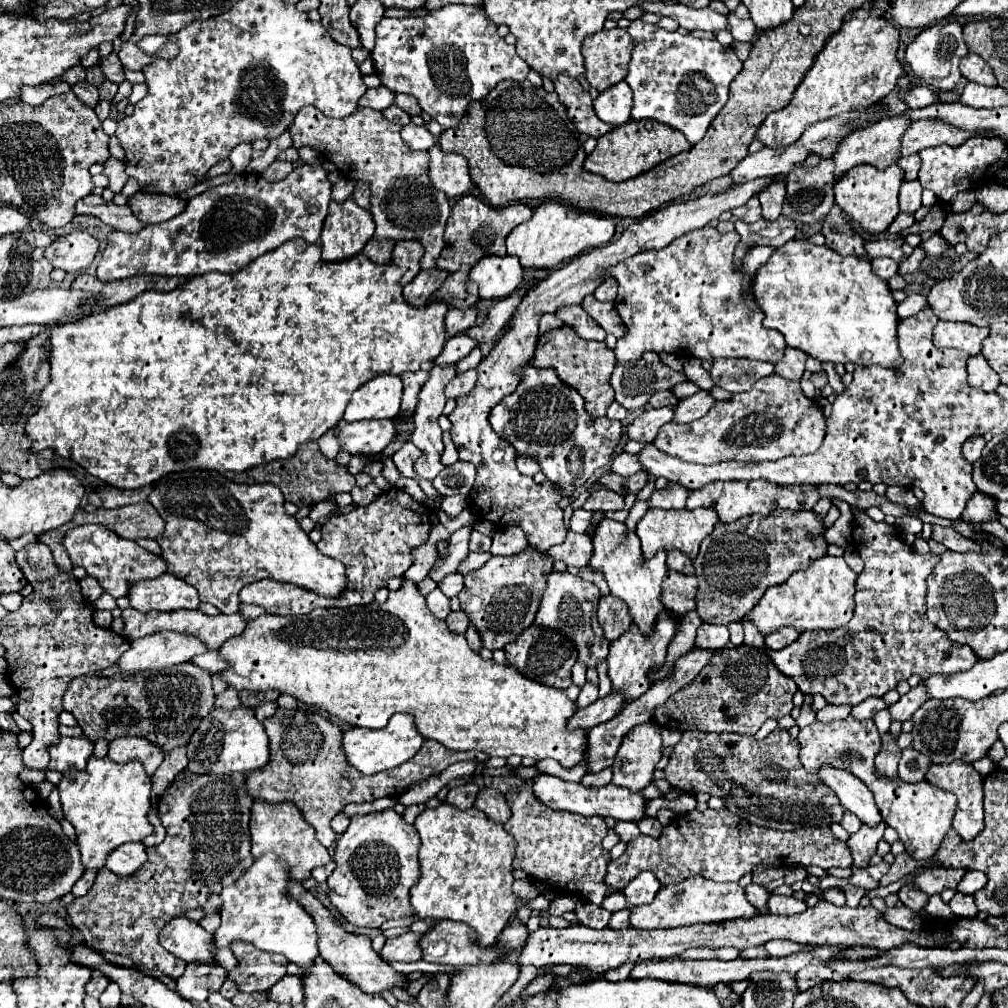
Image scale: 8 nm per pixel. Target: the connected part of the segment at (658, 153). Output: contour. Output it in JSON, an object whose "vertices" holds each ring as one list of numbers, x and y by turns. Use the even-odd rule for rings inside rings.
{"vertices":[[629,121,625,125,613,127,609,133,597,139,597,147,585,159,585,169,589,173,603,175,609,181,625,181,637,177,665,159,691,149,691,143,675,129,661,125,659,121]]}

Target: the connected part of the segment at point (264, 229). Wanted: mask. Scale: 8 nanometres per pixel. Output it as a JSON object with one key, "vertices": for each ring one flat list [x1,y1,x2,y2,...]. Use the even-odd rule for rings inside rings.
{"vertices":[[321,165,295,167,277,183,269,183,261,175,255,177,255,173,241,173,233,183,207,189,189,199,181,215,151,225,155,239,149,239,149,225,139,233,111,231,97,267,97,279,109,283,135,275,195,277,211,271,237,273,285,241,305,239,307,243,317,243,329,203,331,181]]}

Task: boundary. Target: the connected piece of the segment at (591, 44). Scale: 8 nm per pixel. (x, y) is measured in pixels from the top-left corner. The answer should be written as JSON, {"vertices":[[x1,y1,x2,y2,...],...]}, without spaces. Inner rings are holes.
{"vertices":[[615,27,611,31,603,29,597,35,585,39,583,57,585,57,585,77,591,87,599,93,607,87,619,83,627,75,631,61,633,39,627,29]]}

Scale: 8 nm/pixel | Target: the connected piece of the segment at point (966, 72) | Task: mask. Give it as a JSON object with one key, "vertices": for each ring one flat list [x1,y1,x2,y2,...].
{"vertices":[[969,53,967,57,963,57,959,69,961,69,961,73,963,73,963,77,967,81,973,81,973,83,979,83,979,85,987,85,987,87,995,87,997,85,993,69,975,53]]}

